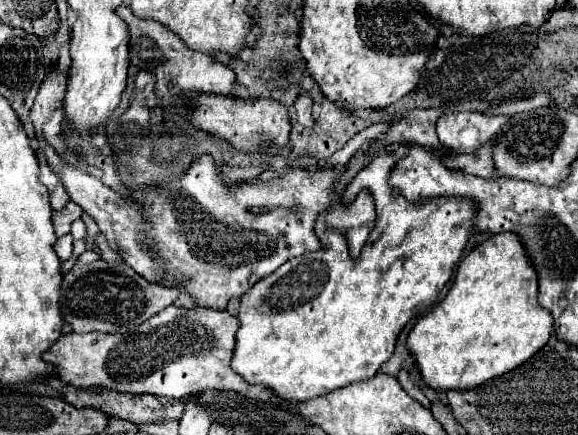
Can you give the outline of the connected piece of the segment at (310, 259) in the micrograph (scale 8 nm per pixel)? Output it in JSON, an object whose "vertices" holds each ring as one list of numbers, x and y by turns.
{"vertices":[[398,148,392,154,382,152,374,156,372,162,352,178,344,192,344,200,350,202,360,190,368,188,376,204,376,226,356,260,350,258,346,240,338,232,328,232,322,220,318,220,316,232,326,248,286,260,286,264,270,276,258,280,258,284,254,284,254,288,240,298,240,330,236,334,230,368,248,384,260,384,272,390,276,398,298,404,310,398,326,396,336,388,368,380,392,356,396,338,408,320,438,298,438,292,450,280,452,270,468,242,474,226,474,204,454,198,426,200,426,204,406,202,394,188,388,186,390,168,404,154,406,148]]}

